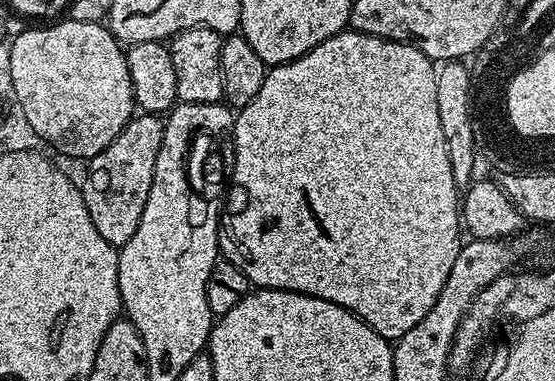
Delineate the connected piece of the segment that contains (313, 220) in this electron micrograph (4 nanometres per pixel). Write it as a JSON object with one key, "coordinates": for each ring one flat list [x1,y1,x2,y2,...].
{"coordinates":[[353,30,337,32,292,62,273,65,267,71,264,86,260,86,256,98,252,98,248,106,237,109,234,117,232,184,246,195,246,201,242,208,234,208,227,216,225,213,221,217,218,229,221,255,244,270,255,289,279,288,285,292,324,298,324,302,336,302,336,306,344,306,349,312,356,313,364,323,372,326,372,330,376,330,376,334,391,342,408,334,408,330,432,310,464,243,460,231,460,185,454,181,444,130,440,130,440,114,436,111,437,77,435,65,419,48]]}

